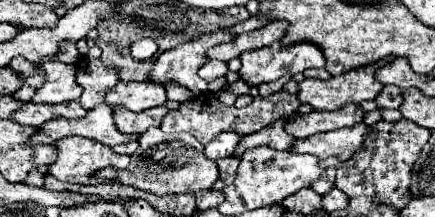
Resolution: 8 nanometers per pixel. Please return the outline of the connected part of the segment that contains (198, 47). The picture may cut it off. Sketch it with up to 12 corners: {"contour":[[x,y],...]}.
{"contour":[[225,30],[203,34],[163,52],[149,82],[175,82],[205,94],[197,76],[211,46],[233,40]]}

